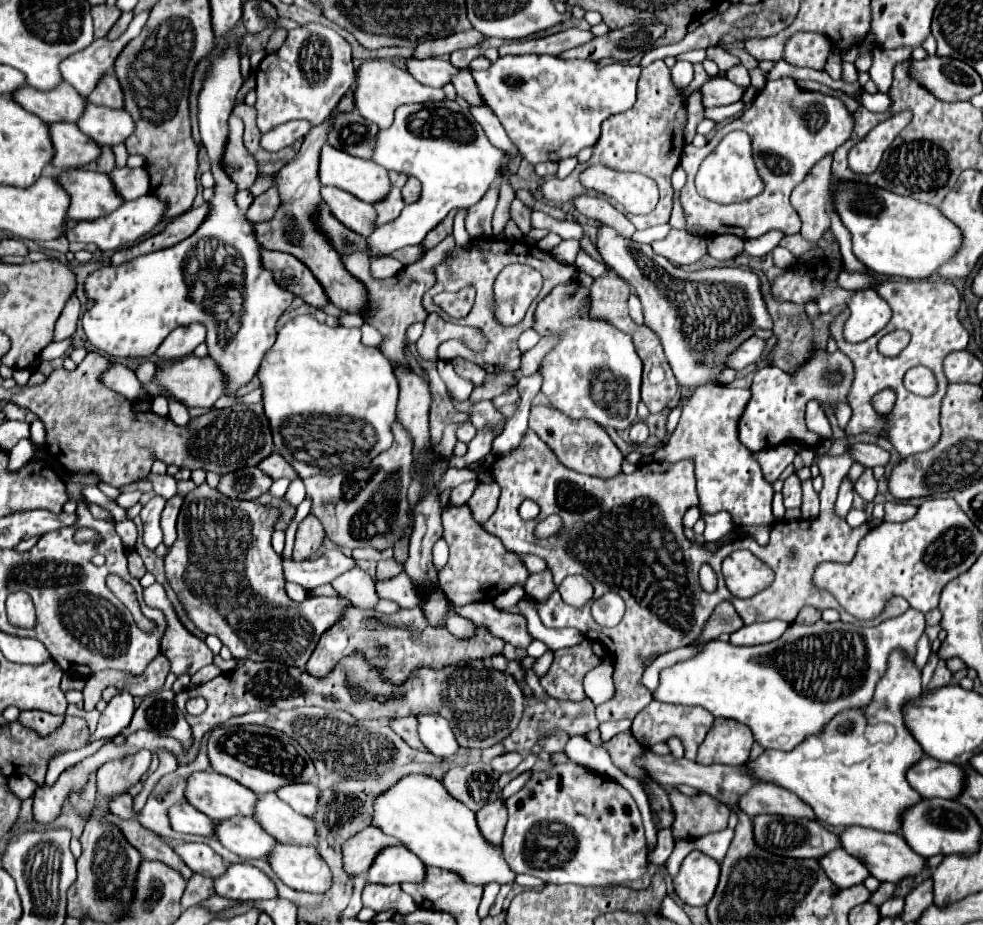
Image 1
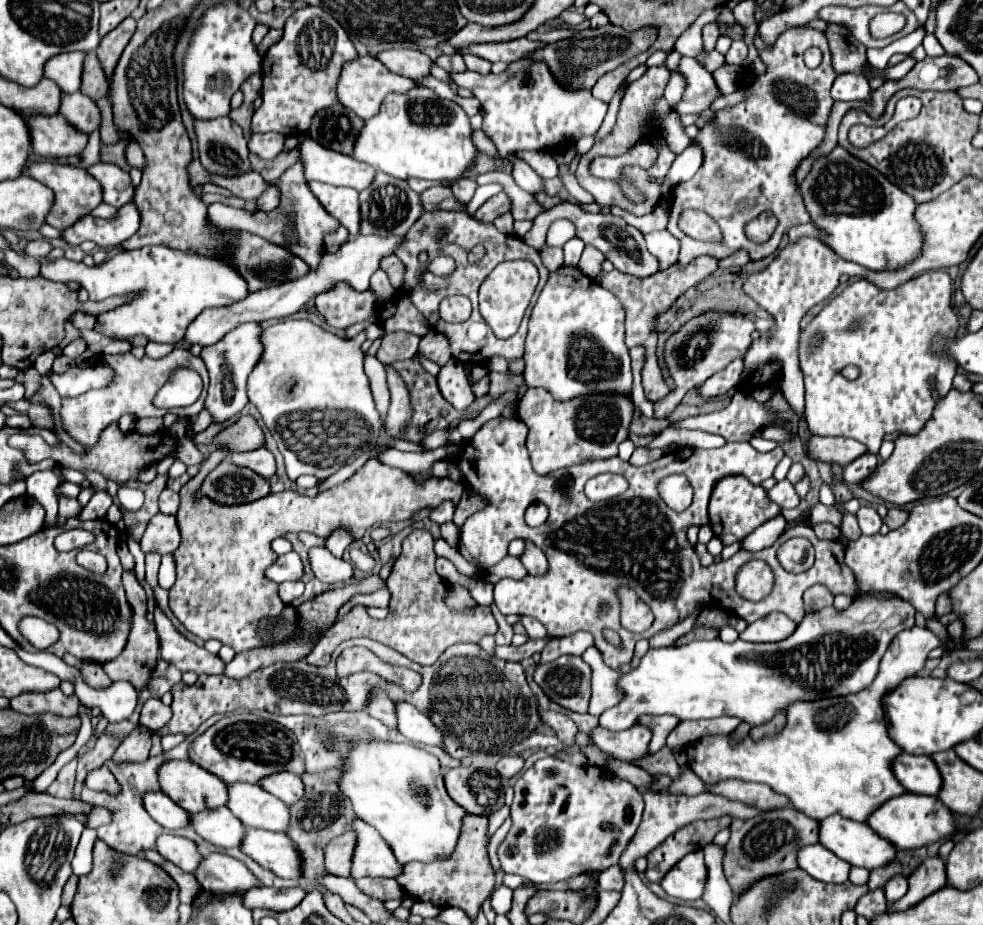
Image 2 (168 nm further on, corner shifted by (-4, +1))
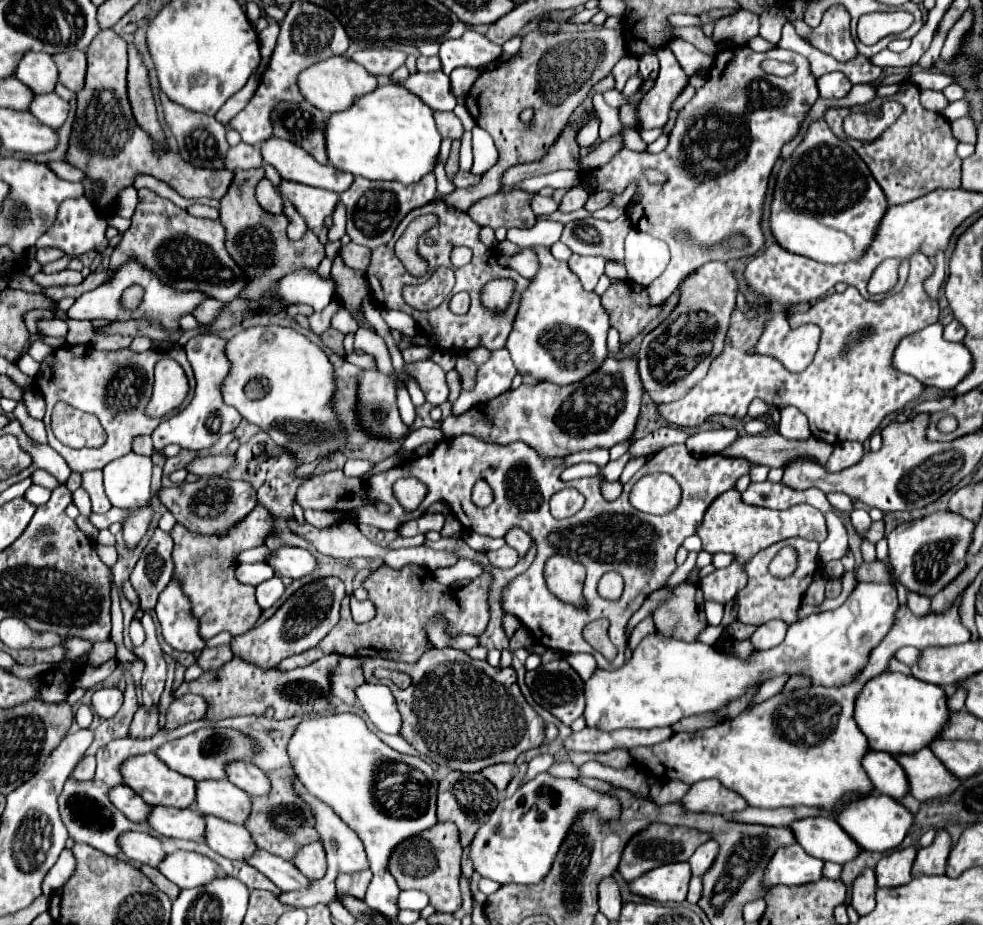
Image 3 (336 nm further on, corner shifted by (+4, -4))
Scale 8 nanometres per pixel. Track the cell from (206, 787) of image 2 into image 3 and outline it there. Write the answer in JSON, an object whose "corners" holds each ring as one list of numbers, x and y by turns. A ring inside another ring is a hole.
{"corners":[[144,754,144,756,130,758,122,766,122,774,124,774,126,786,130,786,136,794,140,794,152,806,190,808,196,800,196,782,188,776,182,776,182,774,170,770,156,754]]}

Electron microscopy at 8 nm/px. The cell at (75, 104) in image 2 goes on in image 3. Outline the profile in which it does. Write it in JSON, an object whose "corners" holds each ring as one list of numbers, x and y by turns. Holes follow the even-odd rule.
{"corners":[[40,94,34,98,32,102,32,114,44,122,46,126,58,130,62,128,62,124,66,122,68,118,68,110,70,110,70,104,66,100,62,100,58,94]]}

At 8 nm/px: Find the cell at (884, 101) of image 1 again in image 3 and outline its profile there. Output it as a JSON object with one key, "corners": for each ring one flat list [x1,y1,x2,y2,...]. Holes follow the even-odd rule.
{"corners":[[830,72,830,74,824,74,824,76,818,78,820,96,826,98,826,100,844,98,844,94,848,94,850,88,852,88,850,80,840,72]]}

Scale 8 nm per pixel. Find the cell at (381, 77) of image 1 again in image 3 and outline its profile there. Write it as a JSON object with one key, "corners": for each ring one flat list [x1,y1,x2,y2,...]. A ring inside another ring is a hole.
{"corners":[[332,56,326,62,320,62,300,74,300,90,302,90,304,98,318,110,324,110,326,114,344,112,344,110,352,108,358,98,374,92,376,88,378,88,376,76,368,74,368,70,364,70,364,66,360,66,358,62,352,62,350,58,344,58,344,56]]}

